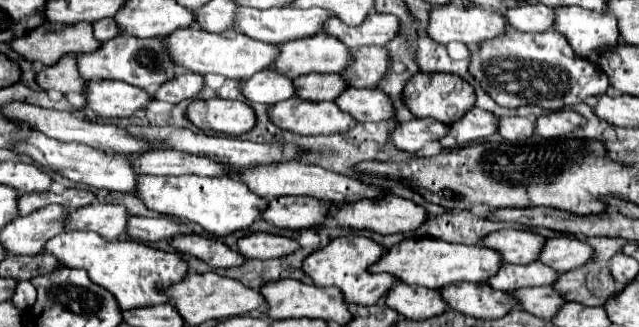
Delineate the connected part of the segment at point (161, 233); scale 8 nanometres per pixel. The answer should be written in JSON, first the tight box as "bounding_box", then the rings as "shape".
{"bounding_box":[127,215,181,241],"shape":[[[133,215],[127,221],[127,235],[137,241],[161,241],[161,239],[169,241],[179,231],[181,231],[179,221],[169,219],[169,217],[149,219],[149,217]]]}

